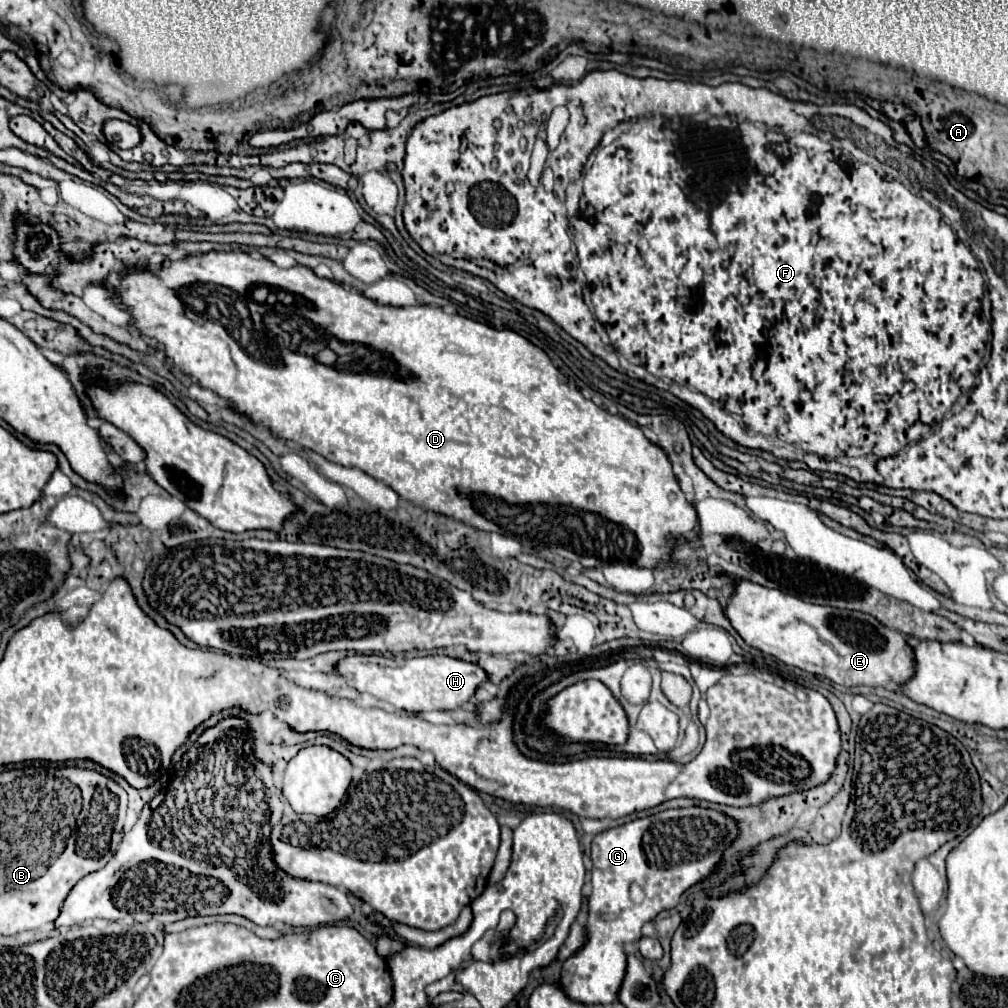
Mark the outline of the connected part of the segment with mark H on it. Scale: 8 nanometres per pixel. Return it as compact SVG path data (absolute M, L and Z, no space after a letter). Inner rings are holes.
M352 655L352 657L344 657L336 669L338 675L346 677L348 685L356 687L360 693L370 693L376 699L382 699L390 705L394 705L396 709L408 709L408 711L436 711L436 709L458 709L462 705L466 705L476 689L488 679L488 673L476 665L476 663L468 663L462 659L454 659L454 657L440 657L440 655L428 655L428 657L412 657L412 661L408 659L388 659L382 655Z

